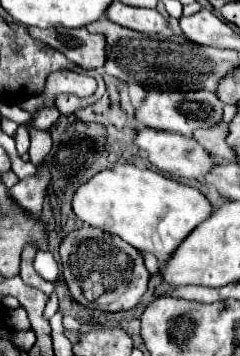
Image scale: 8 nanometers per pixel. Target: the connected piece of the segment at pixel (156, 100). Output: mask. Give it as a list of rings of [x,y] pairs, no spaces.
[[[197,90],[197,92],[149,92],[147,100],[137,108],[137,120],[145,128],[177,132],[191,136],[197,128],[211,128],[223,116],[223,102],[215,92]]]

